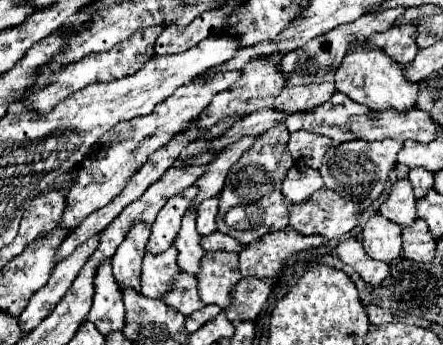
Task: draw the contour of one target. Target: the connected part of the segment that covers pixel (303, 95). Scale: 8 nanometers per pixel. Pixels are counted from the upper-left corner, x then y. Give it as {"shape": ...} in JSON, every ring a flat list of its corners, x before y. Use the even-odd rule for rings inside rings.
{"shape":[[329,72,329,76,325,76,325,80,321,84,283,88,281,94,277,96,273,108,277,112,285,112,285,114,307,112,307,110,313,110,313,108,325,104,325,100,329,100,333,96,333,92,335,92,335,84,333,84,333,74]]}

